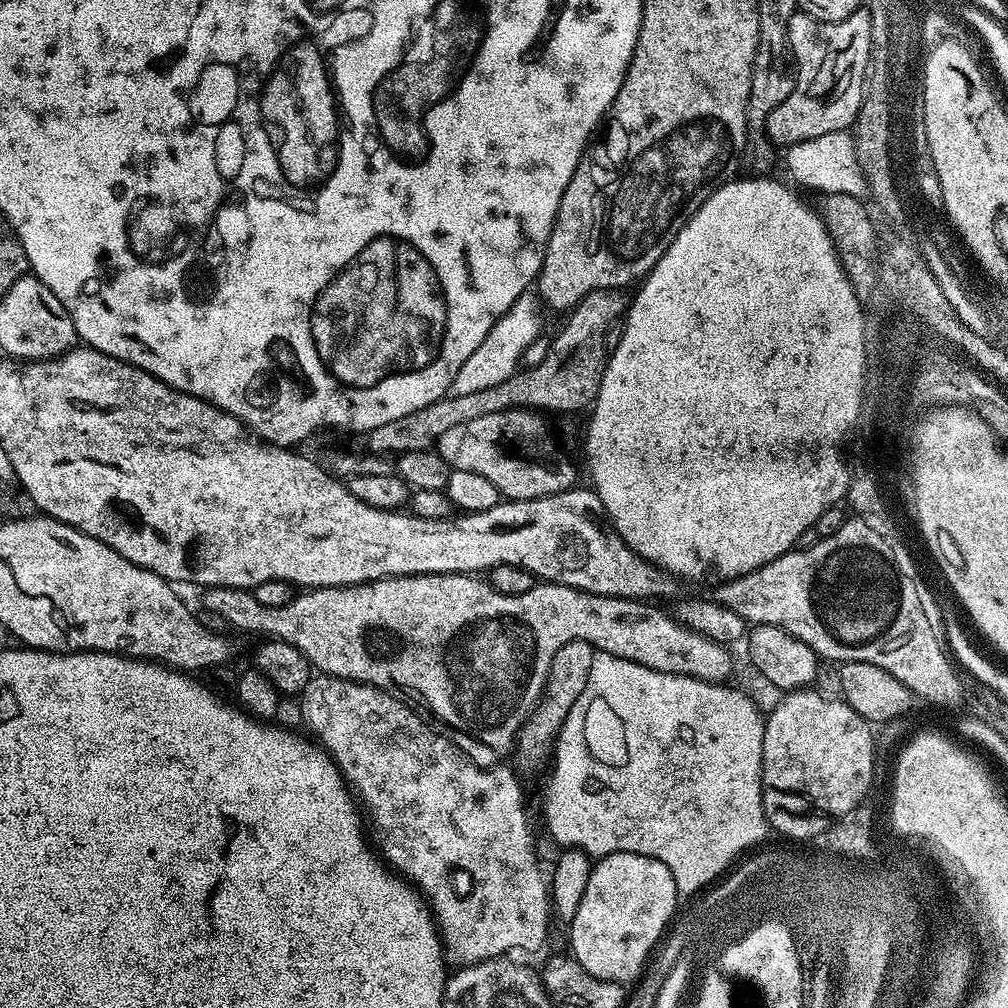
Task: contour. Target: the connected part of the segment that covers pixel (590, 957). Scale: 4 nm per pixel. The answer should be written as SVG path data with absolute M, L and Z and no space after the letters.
M615 852L599 857L593 863L590 882L586 882L586 894L582 894L582 902L578 902L578 914L574 914L570 921L571 955L594 978L608 979L623 985L627 985L628 980L635 981L665 935L660 923L663 921L662 917L668 916L670 911L670 889L674 883L674 874L670 874L670 870L662 866L662 862L649 856Z

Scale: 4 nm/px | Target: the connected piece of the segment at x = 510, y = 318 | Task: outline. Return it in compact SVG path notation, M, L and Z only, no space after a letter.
M535 291L523 292L514 302L514 306L510 306L510 310L506 314L502 314L502 318L498 318L498 322L494 322L494 326L490 326L490 334L486 334L486 338L482 338L482 346L478 346L478 350L474 350L474 354L470 354L470 358L466 358L466 362L462 362L462 370L458 370L458 374L454 374L454 382L450 382L448 395L458 398L462 394L486 390L489 386L498 386L498 382L506 382L506 378L510 378L516 373L521 367L520 359L523 358L524 351L540 336L540 308L542 309L542 304Z

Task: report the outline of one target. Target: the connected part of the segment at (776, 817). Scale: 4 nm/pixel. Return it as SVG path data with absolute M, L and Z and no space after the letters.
M792 690L788 696L772 713L767 713L764 722L764 757L760 767L760 783L762 785L762 795L764 797L764 816L768 819L772 828L778 826L785 832L795 833L796 835L807 835L809 832L816 832L817 828L823 826L823 819L830 812L844 811L852 804L857 804L866 800L868 787L874 784L872 777L872 764L875 762L874 728L869 721L862 719L843 698L831 700L828 696L823 696L820 692L808 692L812 690Z

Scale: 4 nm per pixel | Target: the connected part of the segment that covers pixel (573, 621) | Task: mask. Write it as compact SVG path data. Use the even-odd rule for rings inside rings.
M417 574L415 576L393 576L383 580L373 580L367 584L346 584L339 588L314 588L305 591L305 596L293 595L291 601L284 606L264 606L252 590L247 588L231 588L230 586L205 587L202 606L206 610L222 614L228 625L240 632L262 632L266 638L285 640L293 644L308 659L317 673L325 676L337 676L343 680L356 680L359 684L372 684L383 692L391 692L400 700L404 701L409 708L416 711L416 715L422 717L435 732L441 732L454 746L458 746L465 752L474 763L482 768L491 768L499 765L504 755L511 753L516 741L516 734L524 725L524 719L532 713L532 707L540 699L540 692L544 689L546 674L550 670L550 662L554 662L554 654L566 642L575 640L608 640L606 651L618 658L626 658L630 662L638 662L650 670L659 672L673 672L679 676L693 676L699 680L711 680L713 682L727 681L727 676L732 672L732 656L723 644L715 644L706 639L702 634L692 632L683 624L677 622L671 615L668 616L653 605L638 600L624 600L620 596L599 596L593 592L579 592L577 588L571 588L565 584L537 583L536 587L526 590L526 594L507 596L496 592L492 585L472 574Z

